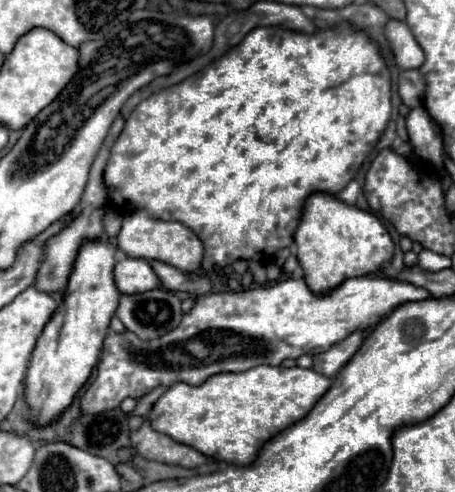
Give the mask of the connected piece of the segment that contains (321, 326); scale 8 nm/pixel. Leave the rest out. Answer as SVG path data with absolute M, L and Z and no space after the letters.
M363 276L363 278L349 278L345 280L337 290L315 296L303 278L287 278L273 286L259 286L255 290L241 290L241 292L219 292L211 296L201 296L193 310L183 316L179 328L173 332L161 336L159 340L143 342L133 332L125 330L123 334L109 334L103 344L101 360L97 364L97 378L87 388L85 396L81 398L83 412L103 412L117 408L127 396L141 398L143 394L151 392L159 382L163 386L171 386L173 382L189 382L189 384L201 384L205 378L219 374L219 372L245 372L257 366L279 366L283 360L297 360L303 354L319 354L323 350L329 350L335 346L335 342L341 342L347 338L347 334L353 334L355 330L369 330L375 328L389 310L395 310L403 302L415 302L415 300L427 300L431 294L425 288L419 288L411 282L401 280L389 280L381 276Z

